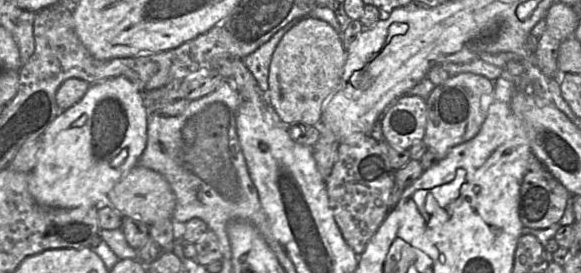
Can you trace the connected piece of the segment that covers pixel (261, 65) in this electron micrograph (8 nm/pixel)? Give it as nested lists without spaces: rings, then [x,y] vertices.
[[[292,20],[289,22],[283,28],[278,30],[270,40],[243,59],[244,65],[252,73],[260,89],[266,94],[269,87],[268,78],[273,53],[283,36],[290,31],[298,21],[299,20]]]

